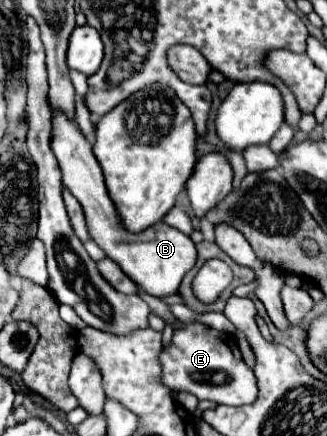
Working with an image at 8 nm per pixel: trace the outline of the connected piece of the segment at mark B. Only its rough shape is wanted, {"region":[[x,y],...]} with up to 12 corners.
{"region":[[53,113],[51,147],[91,239],[141,291],[179,291],[189,235],[123,229],[89,141]]}

